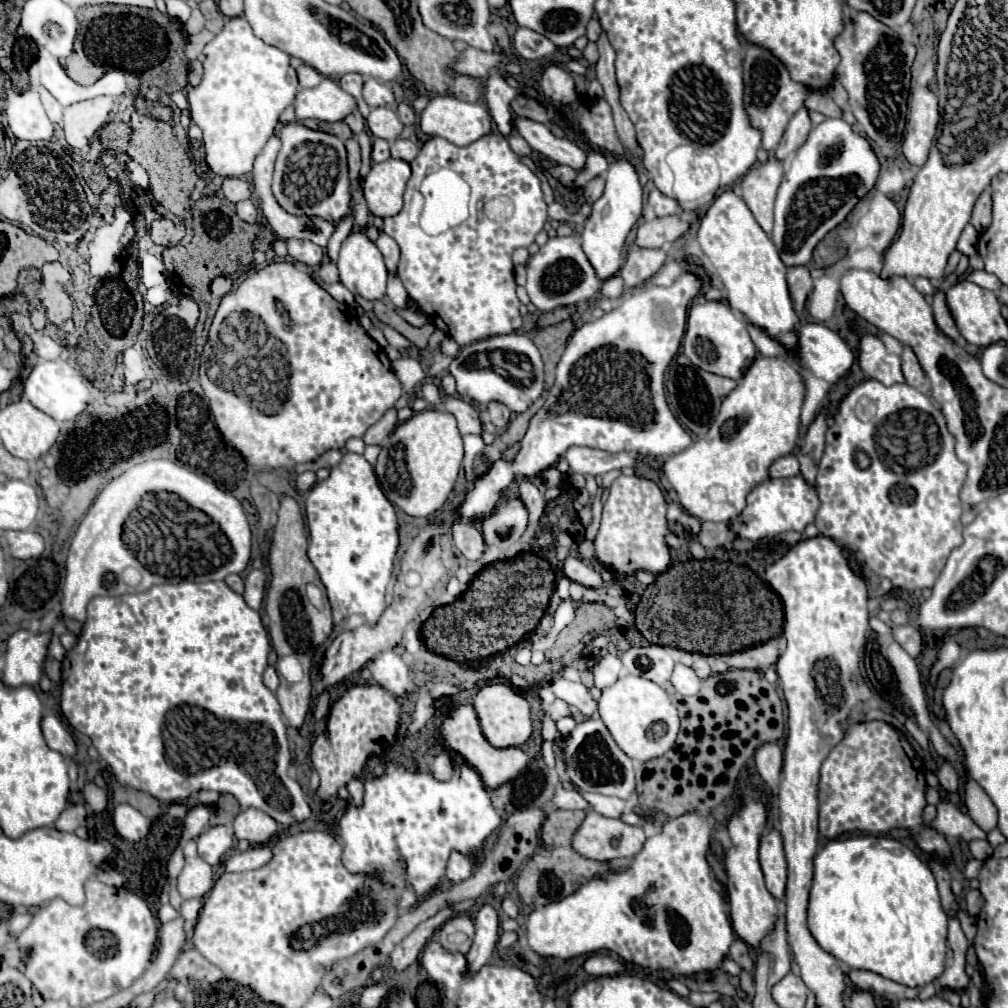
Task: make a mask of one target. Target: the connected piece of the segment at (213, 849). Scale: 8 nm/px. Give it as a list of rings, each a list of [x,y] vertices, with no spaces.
[[[211,827],[209,831],[203,831],[197,839],[199,857],[207,861],[211,867],[217,867],[221,863],[223,853],[227,853],[231,845],[233,845],[233,839],[227,827]]]

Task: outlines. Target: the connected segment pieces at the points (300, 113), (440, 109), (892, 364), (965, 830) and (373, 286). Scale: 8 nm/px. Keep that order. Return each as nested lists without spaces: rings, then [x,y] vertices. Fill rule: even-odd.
[[[325,77],[319,87],[301,89],[295,97],[295,119],[319,121],[341,121],[355,107],[355,99],[345,93],[337,81]]]
[[[437,95],[429,101],[429,105],[425,107],[425,111],[419,117],[419,127],[425,135],[429,137],[443,137],[459,147],[465,147],[473,141],[477,141],[479,137],[487,135],[491,131],[491,115],[489,111],[479,105],[479,103],[469,103],[469,101],[461,101],[453,95]]]
[[[873,335],[861,337],[861,349],[859,349],[857,361],[869,377],[885,385],[905,383],[903,371],[901,371],[901,357],[895,353],[889,353],[879,337],[873,337]]]
[[[942,790],[940,801],[937,807],[937,816],[930,822],[926,823],[928,827],[937,829],[939,833],[946,837],[952,837],[970,842],[974,839],[986,839],[986,833],[979,828],[968,814],[962,813],[946,797]]]
[[[351,231],[339,251],[341,283],[365,299],[383,299],[387,283],[387,267],[381,251],[363,231]]]

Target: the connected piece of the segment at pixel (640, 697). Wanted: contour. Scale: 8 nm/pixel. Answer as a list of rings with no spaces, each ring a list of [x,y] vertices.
[[[627,675],[603,689],[599,699],[599,715],[621,751],[641,763],[661,757],[665,751],[669,751],[679,733],[679,715],[669,695],[645,677]]]

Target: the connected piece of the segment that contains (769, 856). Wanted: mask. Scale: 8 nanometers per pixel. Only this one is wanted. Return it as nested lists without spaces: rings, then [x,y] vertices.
[[[777,829],[765,833],[759,845],[759,861],[765,875],[767,891],[781,901],[785,897],[785,883],[787,883],[787,863],[783,855],[783,843]]]

